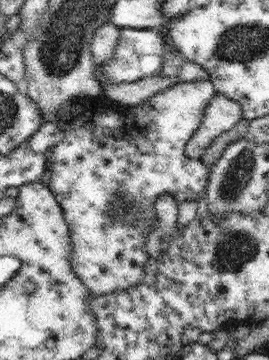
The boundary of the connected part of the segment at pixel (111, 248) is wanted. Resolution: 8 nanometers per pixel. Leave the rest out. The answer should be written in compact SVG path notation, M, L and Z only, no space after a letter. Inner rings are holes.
M208 78L177 83L153 94L149 100L139 105L137 111L131 111L128 106L122 108L108 98L77 96L75 102L78 101L83 110L73 120L68 121L70 130L64 131L64 139L52 150L48 187L62 207L66 225L69 227L72 269L93 295L125 290L140 281L141 271L150 257L146 249L146 238L153 228L152 222L156 218L154 204L160 194L169 193L177 200L177 204L185 200L197 200L205 194L210 170L200 158L185 156L185 147L191 136L197 132L207 106L217 93L215 89ZM119 197L123 197L129 205L129 220L116 216L114 202Z

